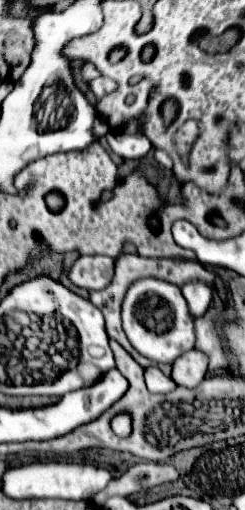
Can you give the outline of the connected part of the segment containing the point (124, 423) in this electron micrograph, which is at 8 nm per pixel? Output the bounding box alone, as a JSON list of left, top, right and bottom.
[111,414,131,436]

